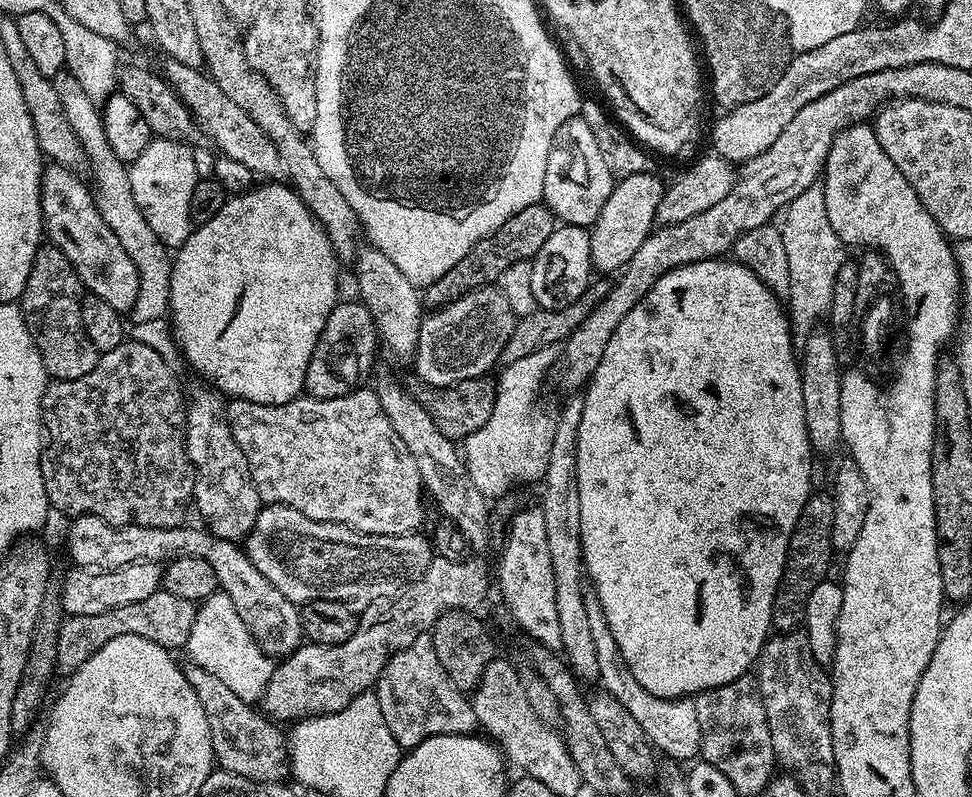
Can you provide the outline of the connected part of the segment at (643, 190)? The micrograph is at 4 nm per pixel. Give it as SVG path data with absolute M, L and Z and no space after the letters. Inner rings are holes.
M654 172L632 174L613 185L610 196L590 228L590 256L597 273L608 276L610 272L621 271L653 231L658 203L666 187L665 181L662 182L657 176Z

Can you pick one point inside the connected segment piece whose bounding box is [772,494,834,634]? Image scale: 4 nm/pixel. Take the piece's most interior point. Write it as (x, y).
(809, 554)

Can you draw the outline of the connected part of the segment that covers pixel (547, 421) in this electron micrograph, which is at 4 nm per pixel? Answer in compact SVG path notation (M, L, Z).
M553 347L540 349L507 365L500 380L495 381L494 410L486 421L486 426L482 426L482 430L474 430L474 434L470 434L462 442L462 455L466 470L470 474L470 482L474 482L475 488L490 502L496 502L499 496L506 495L515 484L528 484L531 480L540 482L544 479L546 462L550 462L550 442L554 442L556 422L551 411L540 412L536 399L540 396L540 384L545 382L555 358L557 361L557 353L556 356L554 353L556 352Z

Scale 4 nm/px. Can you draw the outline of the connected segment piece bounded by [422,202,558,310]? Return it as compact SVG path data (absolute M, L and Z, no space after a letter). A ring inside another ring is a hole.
M541 202L526 206L526 210L514 214L514 218L502 222L498 230L494 230L486 238L477 242L470 250L470 254L454 262L454 266L450 266L450 270L446 270L446 274L442 274L438 282L427 285L422 292L423 303L429 309L435 310L470 292L477 292L479 288L495 285L503 272L510 270L510 266L514 266L514 262L531 261L532 257L538 254L538 250L542 250L546 238L550 238L550 234L557 226L558 221L547 204Z

